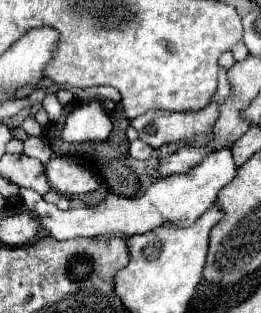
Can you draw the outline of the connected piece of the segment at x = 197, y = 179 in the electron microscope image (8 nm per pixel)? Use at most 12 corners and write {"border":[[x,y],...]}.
{"border":[[229,149],[141,197],[61,211],[20,188],[55,239],[191,225],[235,177]]}

